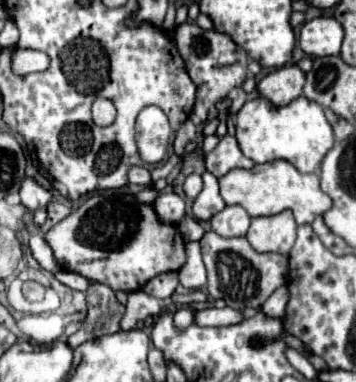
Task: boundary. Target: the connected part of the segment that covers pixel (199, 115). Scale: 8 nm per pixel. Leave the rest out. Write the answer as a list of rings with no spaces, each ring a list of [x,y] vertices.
[[[186,22],[176,28],[176,44],[184,64],[188,66],[188,74],[195,84],[196,100],[194,110],[190,112],[190,120],[198,126],[206,122],[208,110],[218,102],[224,100],[234,86],[240,86],[246,78],[248,68],[248,54],[218,30],[202,30],[194,22]]]

